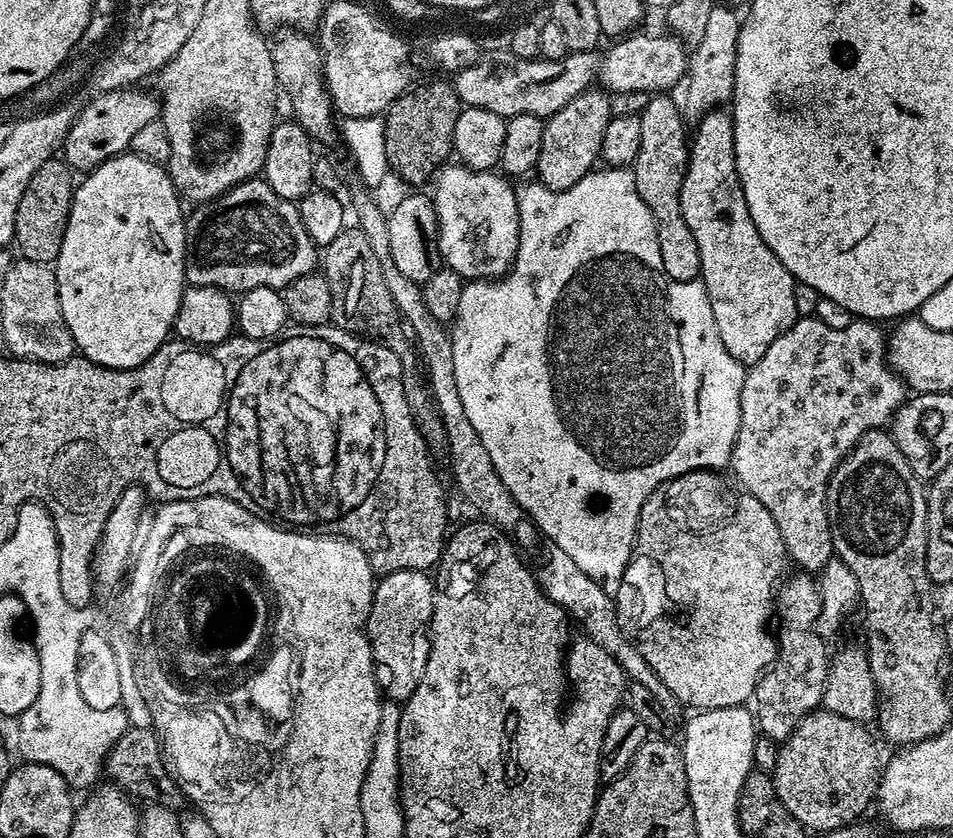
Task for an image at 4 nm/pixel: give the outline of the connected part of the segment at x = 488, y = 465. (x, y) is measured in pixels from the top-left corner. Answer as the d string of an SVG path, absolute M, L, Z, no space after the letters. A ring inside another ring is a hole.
M354 178L349 186L347 183L346 192L347 188L350 194L348 204L351 213L353 210L358 218L357 227L369 239L370 248L374 250L375 258L382 266L382 276L386 281L387 292L394 298L395 309L404 313L412 328L420 354L426 362L426 370L424 370L426 383L438 406L439 416L446 426L448 462L450 462L452 476L459 492L478 511L475 513L495 525L511 543L513 541L522 550L534 549L538 544L538 538L540 539L539 529L524 508L510 494L505 483L498 477L498 472L494 469L486 446L478 437L478 432L471 425L470 418L466 416L466 410L462 407L462 400L458 395L457 379L454 376L453 344L447 327L438 322L434 318L434 314L427 309L421 292L422 286L402 274L395 265L393 255L389 250L390 234L387 213L378 206L373 191L359 178Z

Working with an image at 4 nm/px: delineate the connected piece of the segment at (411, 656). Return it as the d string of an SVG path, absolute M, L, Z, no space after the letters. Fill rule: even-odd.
M403 568L388 576L380 576L375 585L366 631L373 661L389 672L388 692L386 688L387 699L388 696L392 699L389 701L408 700L422 678L422 670L426 670L433 591L433 577L427 571L414 568Z

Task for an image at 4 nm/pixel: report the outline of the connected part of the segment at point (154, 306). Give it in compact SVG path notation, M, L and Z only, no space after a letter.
M121 154L112 157L112 159L105 162L105 164L100 164L97 168L93 168L92 171L87 173L87 175L81 180L84 181L82 181L81 184L79 181L78 187L72 194L72 209L70 210L70 218L68 219L68 225L66 226L66 234L62 238L62 250L58 254L58 258L54 265L56 270L56 281L58 282L58 298L62 302L62 318L66 318L66 326L70 326L70 334L74 338L79 355L85 356L90 362L101 364L104 368L136 368L142 362L146 362L152 357L169 339L170 333L173 331L176 322L178 306L182 302L182 294L186 287L186 281L184 279L184 225L186 223L186 212L185 209L180 209L180 204L182 205L182 197L180 193L177 192L176 187L172 185L172 179L168 177L167 171L165 171L161 165L150 162L141 156L133 156L131 154Z

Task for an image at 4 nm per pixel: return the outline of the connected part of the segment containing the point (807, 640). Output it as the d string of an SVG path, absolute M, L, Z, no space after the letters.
M803 570L793 573L788 581L785 579L779 585L774 596L778 624L780 620L776 658L758 682L754 697L754 719L757 729L763 735L765 732L770 739L776 740L775 742L787 740L804 716L809 716L821 707L830 663L830 651L828 652L827 646L824 645L827 644L825 637L820 636L816 629L819 612L822 610L822 598L817 581Z

